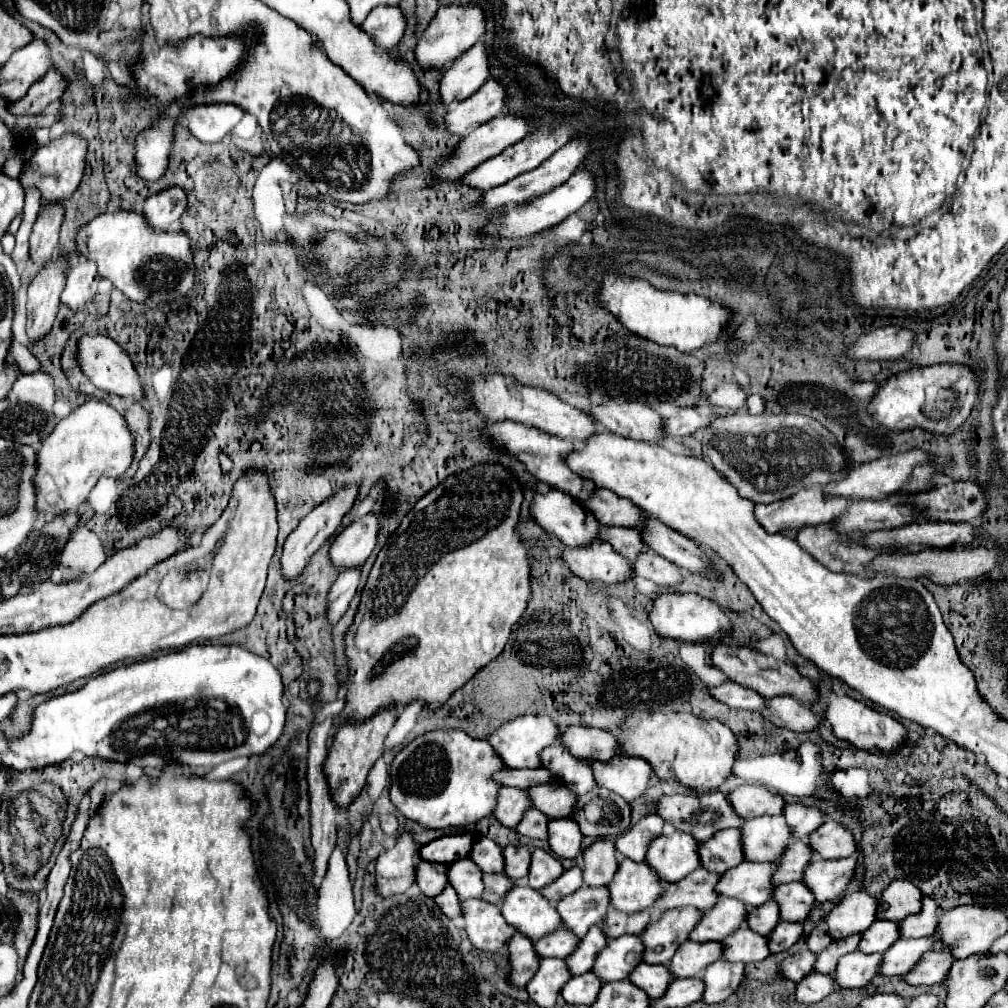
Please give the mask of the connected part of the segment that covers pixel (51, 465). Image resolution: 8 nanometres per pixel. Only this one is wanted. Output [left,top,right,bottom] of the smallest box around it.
[33,399,135,517]

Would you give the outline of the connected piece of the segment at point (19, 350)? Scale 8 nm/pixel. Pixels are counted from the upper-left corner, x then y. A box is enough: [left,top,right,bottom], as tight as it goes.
[5,325,41,373]

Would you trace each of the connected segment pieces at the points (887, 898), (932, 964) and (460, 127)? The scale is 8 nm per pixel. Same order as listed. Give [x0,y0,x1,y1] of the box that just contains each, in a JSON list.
[[877,881,921,921],[903,949,953,985],[443,79,507,137]]

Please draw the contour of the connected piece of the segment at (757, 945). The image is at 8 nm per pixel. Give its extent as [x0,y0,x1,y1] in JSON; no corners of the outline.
[721,925,769,963]

